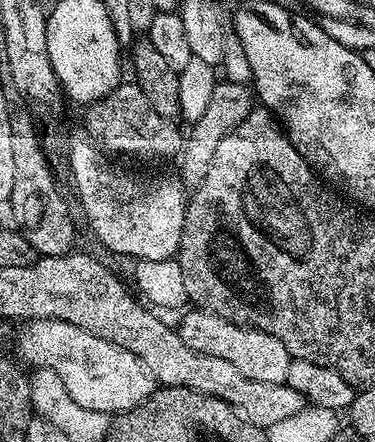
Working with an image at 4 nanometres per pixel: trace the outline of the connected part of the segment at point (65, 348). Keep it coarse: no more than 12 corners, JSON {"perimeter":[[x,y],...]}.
{"perimeter":[[64,320],[28,321],[19,352],[85,410],[118,414],[156,381],[136,355]]}

